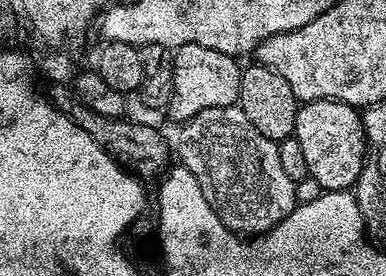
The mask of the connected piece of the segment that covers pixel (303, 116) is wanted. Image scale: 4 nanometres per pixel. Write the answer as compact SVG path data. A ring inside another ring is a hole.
M315 99L313 103L303 104L298 113L298 117L296 118L296 133L294 137L298 141L298 146L302 148L302 153L306 157L306 169L308 170L308 173L318 181L324 191L347 191L355 188L368 154L368 138L364 135L364 121L361 112L357 110L357 108L350 106L349 103L339 103L336 99Z

